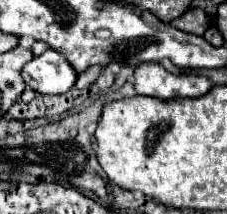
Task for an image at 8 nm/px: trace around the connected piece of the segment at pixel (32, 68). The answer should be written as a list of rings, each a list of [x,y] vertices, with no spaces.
[[[47,49],[21,69],[21,77],[37,93],[61,95],[73,87],[77,73],[61,53]]]

